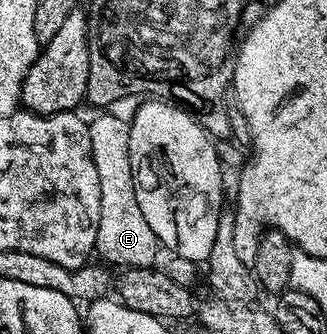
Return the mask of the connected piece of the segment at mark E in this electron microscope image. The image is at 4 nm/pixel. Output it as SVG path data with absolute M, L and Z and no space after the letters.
M114 113L95 114L98 116L88 123L92 157L96 161L96 173L100 173L100 225L96 233L96 255L99 260L115 268L118 266L118 269L152 267L159 262L160 244L136 202L132 165L128 157L130 125L125 118L122 120L120 116L110 114Z

